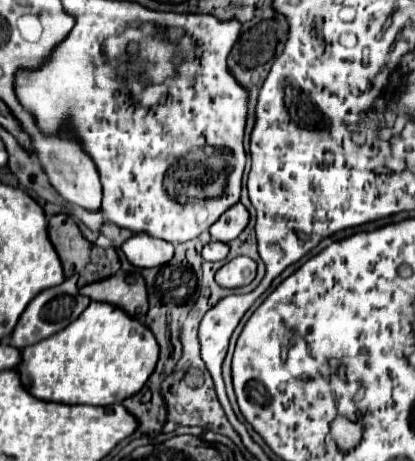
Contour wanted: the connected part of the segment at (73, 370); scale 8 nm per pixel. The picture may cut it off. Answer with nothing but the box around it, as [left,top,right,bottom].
[18,301,158,405]

